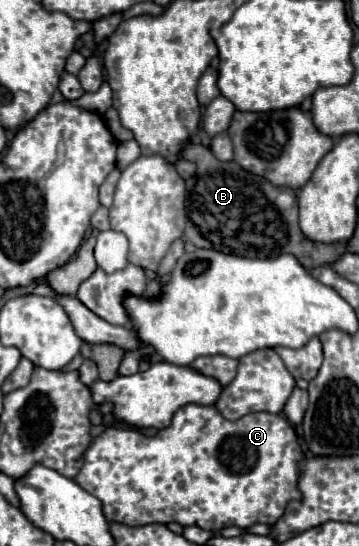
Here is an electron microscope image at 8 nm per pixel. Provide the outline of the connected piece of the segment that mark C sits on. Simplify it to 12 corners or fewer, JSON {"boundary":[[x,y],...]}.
{"boundary":[[186,404],[106,428],[74,480],[108,522],[274,524],[304,452],[282,414]]}

